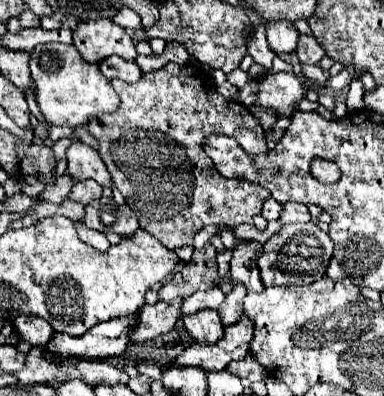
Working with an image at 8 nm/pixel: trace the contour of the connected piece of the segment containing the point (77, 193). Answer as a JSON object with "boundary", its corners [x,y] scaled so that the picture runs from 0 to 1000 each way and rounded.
{"boundary":[[[193,457],[188,482],[177,492],[177,503],[214,513],[214,518],[229,518],[229,508],[250,497],[266,497],[266,472],[250,457]]]}

